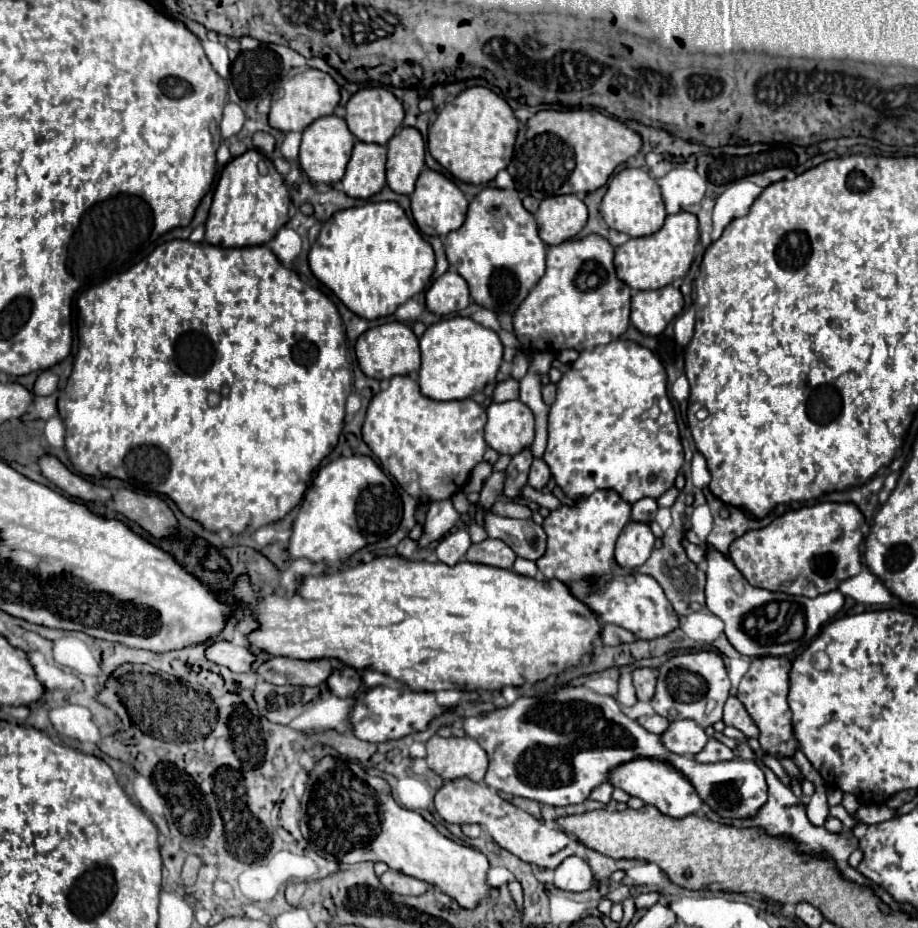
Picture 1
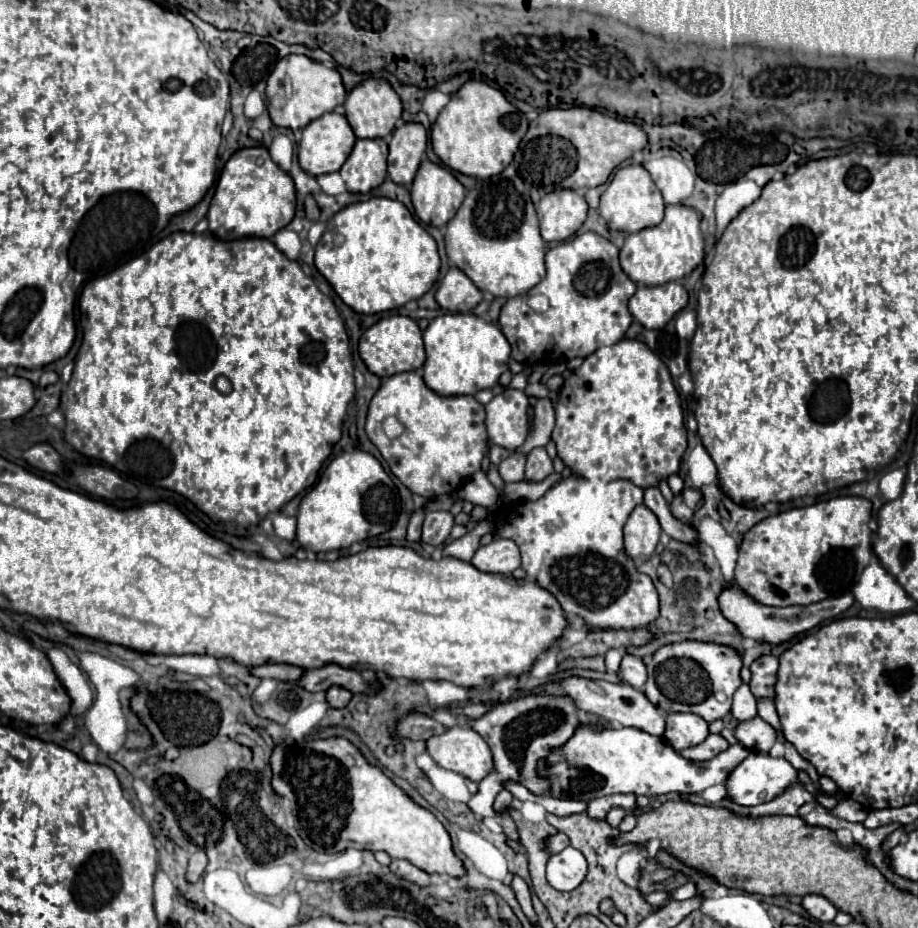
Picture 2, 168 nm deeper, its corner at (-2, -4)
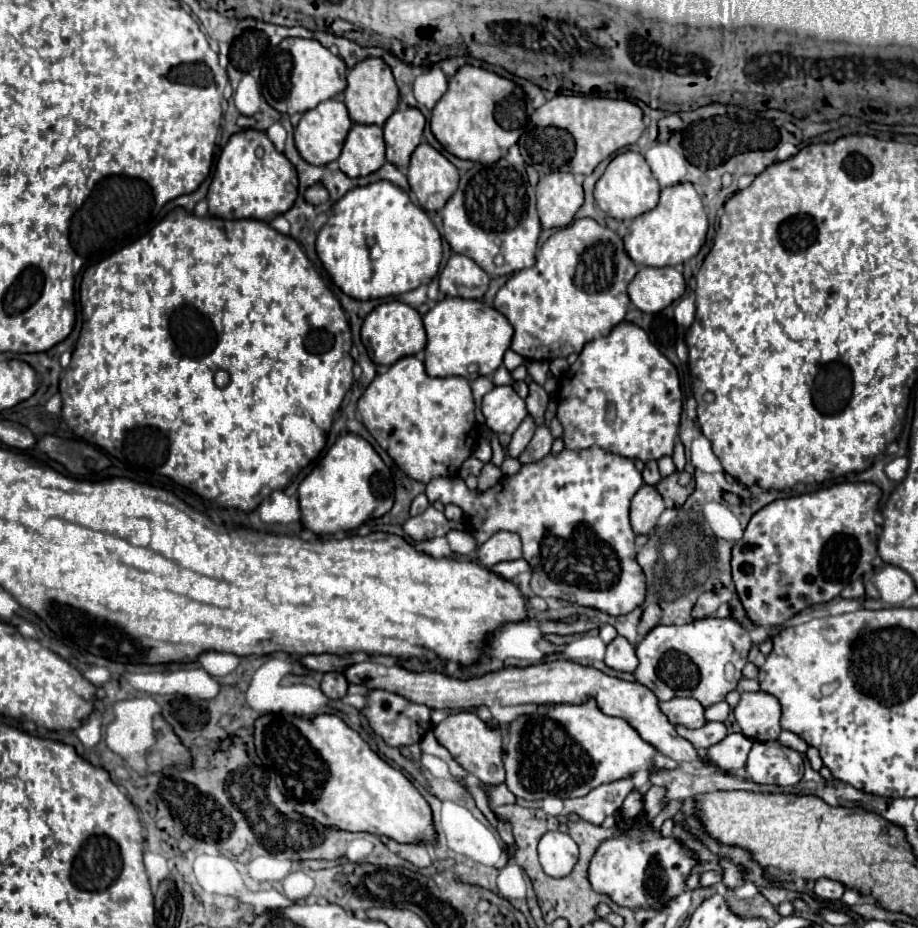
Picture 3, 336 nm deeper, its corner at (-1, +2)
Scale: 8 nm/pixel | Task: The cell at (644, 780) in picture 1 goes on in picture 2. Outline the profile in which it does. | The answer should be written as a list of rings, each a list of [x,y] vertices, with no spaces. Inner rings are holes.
[[[585,723],[575,735],[547,759],[539,761],[539,775],[551,779],[553,797],[559,799],[581,799],[591,801],[611,793],[633,793],[645,797],[659,797],[667,793],[691,795],[703,793],[711,785],[719,785],[727,775],[747,759],[749,749],[729,745],[727,751],[719,753],[711,761],[689,761],[679,755],[663,737],[653,737],[633,727],[611,727]]]

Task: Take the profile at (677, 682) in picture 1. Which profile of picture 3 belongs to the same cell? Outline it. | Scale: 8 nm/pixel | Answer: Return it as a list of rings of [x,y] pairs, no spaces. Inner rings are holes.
[[[706,617],[686,625],[658,625],[636,645],[638,667],[634,671],[634,677],[638,683],[652,689],[660,701],[668,701],[672,697],[694,697],[704,707],[708,707],[718,701],[724,701],[724,697],[736,689],[736,683],[742,677],[742,669],[748,661],[750,647],[752,641],[748,631],[734,619]]]

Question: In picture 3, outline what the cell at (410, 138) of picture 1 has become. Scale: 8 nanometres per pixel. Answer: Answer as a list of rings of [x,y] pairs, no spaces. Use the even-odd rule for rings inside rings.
[[[416,107],[396,109],[384,123],[386,159],[396,167],[408,167],[412,151],[418,147],[424,131],[424,115]]]

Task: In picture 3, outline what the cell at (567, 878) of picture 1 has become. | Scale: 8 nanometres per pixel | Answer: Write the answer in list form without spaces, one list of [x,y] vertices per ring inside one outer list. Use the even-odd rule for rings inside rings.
[[[548,831],[538,843],[538,859],[546,875],[566,877],[578,861],[578,845],[568,833]]]

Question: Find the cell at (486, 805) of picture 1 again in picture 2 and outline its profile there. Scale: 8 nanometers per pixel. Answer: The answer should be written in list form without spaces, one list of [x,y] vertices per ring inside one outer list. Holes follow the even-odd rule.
[[[555,833],[555,835],[549,835],[549,837],[545,839],[545,849],[547,849],[551,855],[555,855],[557,851],[563,851],[567,845],[569,845],[569,837],[567,837],[565,833]]]

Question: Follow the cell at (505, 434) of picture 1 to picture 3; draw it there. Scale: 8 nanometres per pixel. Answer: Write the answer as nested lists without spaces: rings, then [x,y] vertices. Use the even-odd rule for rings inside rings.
[[[494,387],[490,393],[482,399],[482,415],[486,419],[486,425],[494,433],[514,433],[522,419],[528,415],[526,403],[522,397],[510,387]]]

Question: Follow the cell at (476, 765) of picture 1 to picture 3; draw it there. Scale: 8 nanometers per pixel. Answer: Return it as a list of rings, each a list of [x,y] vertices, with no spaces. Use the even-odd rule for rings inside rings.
[[[474,711],[450,713],[442,723],[434,727],[434,735],[440,745],[444,745],[450,755],[472,775],[476,775],[482,783],[498,785],[504,783],[504,765],[500,759],[502,753],[502,729],[488,727]]]

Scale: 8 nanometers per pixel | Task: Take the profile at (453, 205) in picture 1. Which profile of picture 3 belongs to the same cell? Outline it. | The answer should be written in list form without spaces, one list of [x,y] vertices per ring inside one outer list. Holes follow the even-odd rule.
[[[420,143],[408,165],[408,183],[426,211],[440,211],[456,191],[458,169],[430,143]]]

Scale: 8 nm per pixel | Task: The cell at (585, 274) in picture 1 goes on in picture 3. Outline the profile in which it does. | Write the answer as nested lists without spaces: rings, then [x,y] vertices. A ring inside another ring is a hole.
[[[590,217],[574,219],[572,225],[562,227],[560,231],[556,231],[556,233],[552,233],[552,235],[548,237],[548,241],[546,241],[546,243],[540,247],[540,251],[536,253],[536,263],[534,263],[532,267],[520,269],[520,271],[516,271],[516,273],[510,275],[510,279],[498,289],[492,307],[498,309],[502,315],[506,315],[506,319],[508,319],[510,325],[514,327],[514,337],[512,337],[512,345],[510,345],[512,351],[516,351],[518,355],[522,355],[524,359],[532,359],[532,361],[552,361],[552,359],[556,359],[556,357],[568,357],[570,353],[580,353],[582,347],[584,347],[588,341],[594,341],[594,339],[598,339],[598,337],[606,337],[618,323],[624,321],[626,311],[628,311],[628,305],[630,305],[630,297],[628,297],[628,293],[626,293],[626,287],[628,287],[628,283],[634,279],[636,273],[638,273],[638,265],[628,257],[628,253],[624,251],[622,239],[620,239],[612,229],[608,229],[608,227],[600,225],[600,223],[596,223],[596,221],[590,219]]]

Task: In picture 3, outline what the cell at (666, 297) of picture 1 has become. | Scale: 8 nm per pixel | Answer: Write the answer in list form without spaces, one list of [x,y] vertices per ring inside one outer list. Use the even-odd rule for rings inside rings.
[[[640,267],[628,285],[632,303],[644,313],[658,313],[684,295],[686,283],[674,267]]]

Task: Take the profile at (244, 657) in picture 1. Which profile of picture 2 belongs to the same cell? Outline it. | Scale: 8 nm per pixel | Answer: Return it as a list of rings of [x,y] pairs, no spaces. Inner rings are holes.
[[[267,663],[251,669],[251,675],[259,679],[277,679],[277,681],[297,681],[303,675],[301,667],[295,665],[281,665],[281,663]]]

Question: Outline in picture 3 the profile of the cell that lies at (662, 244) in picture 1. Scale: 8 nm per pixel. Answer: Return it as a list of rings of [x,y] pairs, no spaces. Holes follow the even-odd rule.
[[[678,183],[662,189],[658,205],[632,221],[624,237],[624,247],[636,265],[678,265],[700,251],[706,231],[708,217],[702,197],[696,193],[692,183]]]

